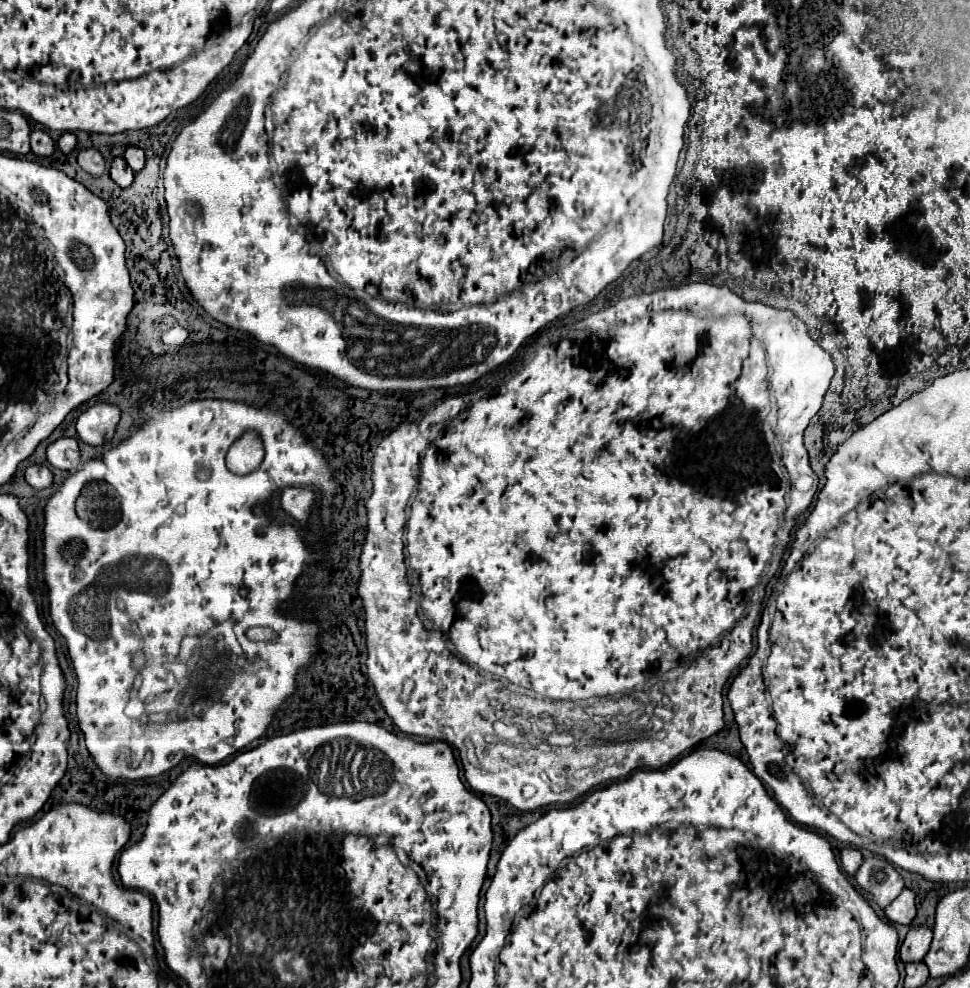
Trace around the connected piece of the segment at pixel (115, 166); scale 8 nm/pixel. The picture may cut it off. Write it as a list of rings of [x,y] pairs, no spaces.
[[[122,156],[112,158],[112,164],[110,164],[110,178],[112,178],[118,186],[122,186],[122,188],[128,188],[128,186],[132,184],[134,172],[132,172],[132,168],[124,162]]]

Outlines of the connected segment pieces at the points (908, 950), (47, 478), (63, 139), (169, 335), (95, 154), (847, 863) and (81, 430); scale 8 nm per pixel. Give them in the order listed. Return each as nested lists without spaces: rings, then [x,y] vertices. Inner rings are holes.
[[[912,926],[906,934],[906,940],[900,946],[902,962],[920,962],[932,942],[932,930],[928,926]]]
[[[36,464],[28,466],[26,468],[26,482],[36,490],[48,488],[52,484],[52,472],[46,466],[36,466]]]
[[[64,132],[64,134],[58,138],[56,146],[58,146],[64,154],[70,154],[70,152],[76,148],[76,136],[70,134],[70,132]]]
[[[172,326],[164,336],[162,342],[168,346],[180,346],[184,344],[184,328],[182,326]]]
[[[96,148],[78,150],[76,160],[78,160],[80,168],[84,168],[92,176],[100,176],[104,172],[104,158],[102,158],[102,154]]]
[[[842,848],[840,850],[840,862],[848,874],[856,874],[856,870],[862,864],[862,854],[856,848]]]
[[[102,402],[90,406],[86,412],[80,414],[76,422],[76,430],[82,442],[90,446],[100,446],[112,440],[118,420],[120,420],[118,406]]]

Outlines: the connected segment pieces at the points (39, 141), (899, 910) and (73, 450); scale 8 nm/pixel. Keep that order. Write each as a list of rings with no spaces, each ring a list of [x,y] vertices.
[[[32,130],[30,134],[30,148],[36,156],[52,156],[54,152],[54,142],[44,130]]]
[[[904,888],[900,892],[900,896],[896,900],[892,900],[888,904],[888,908],[884,908],[888,920],[892,924],[910,924],[912,918],[916,916],[916,906],[914,906],[914,892]]]
[[[62,436],[56,442],[52,442],[46,450],[46,458],[54,468],[60,470],[76,470],[80,464],[80,448],[76,438]]]

